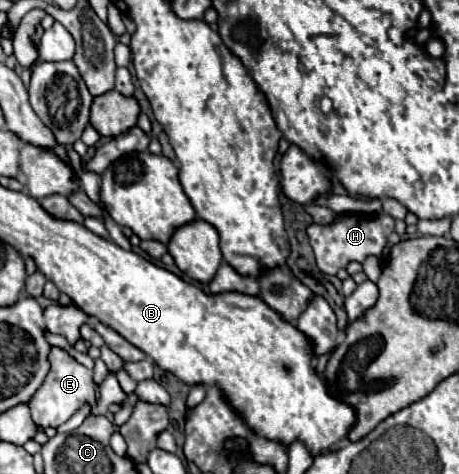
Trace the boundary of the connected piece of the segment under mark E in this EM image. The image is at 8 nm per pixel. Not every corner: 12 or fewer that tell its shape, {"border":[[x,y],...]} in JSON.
{"border":[[52,346],[50,372],[28,402],[32,420],[58,428],[94,404],[92,370]]}

